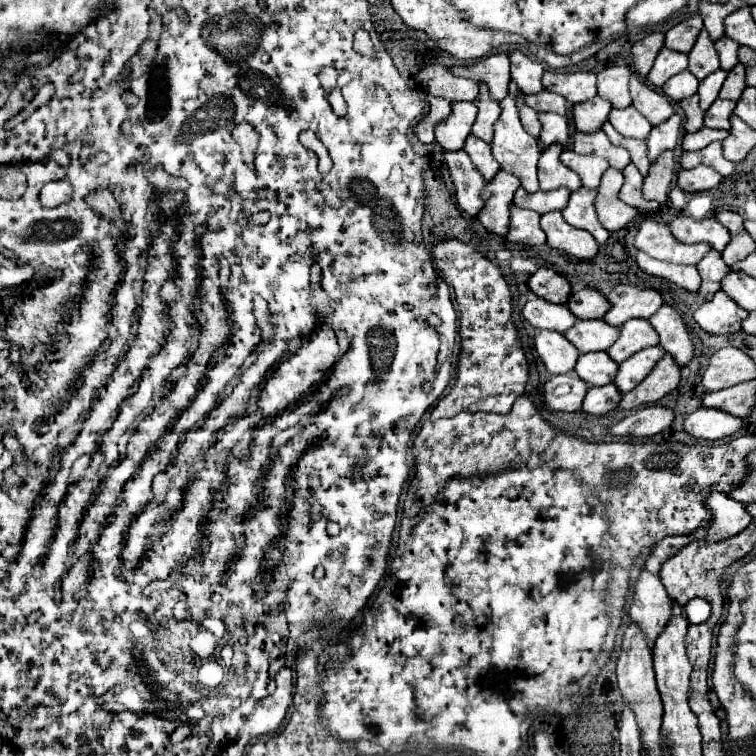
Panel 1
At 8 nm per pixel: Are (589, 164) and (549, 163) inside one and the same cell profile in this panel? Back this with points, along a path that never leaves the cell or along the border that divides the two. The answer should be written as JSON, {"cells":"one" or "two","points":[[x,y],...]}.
{"cells":"two","points":[[564,148],[564,151],[560,154],[561,163],[569,167],[569,169],[575,171],[577,175],[579,175],[583,187]]}

